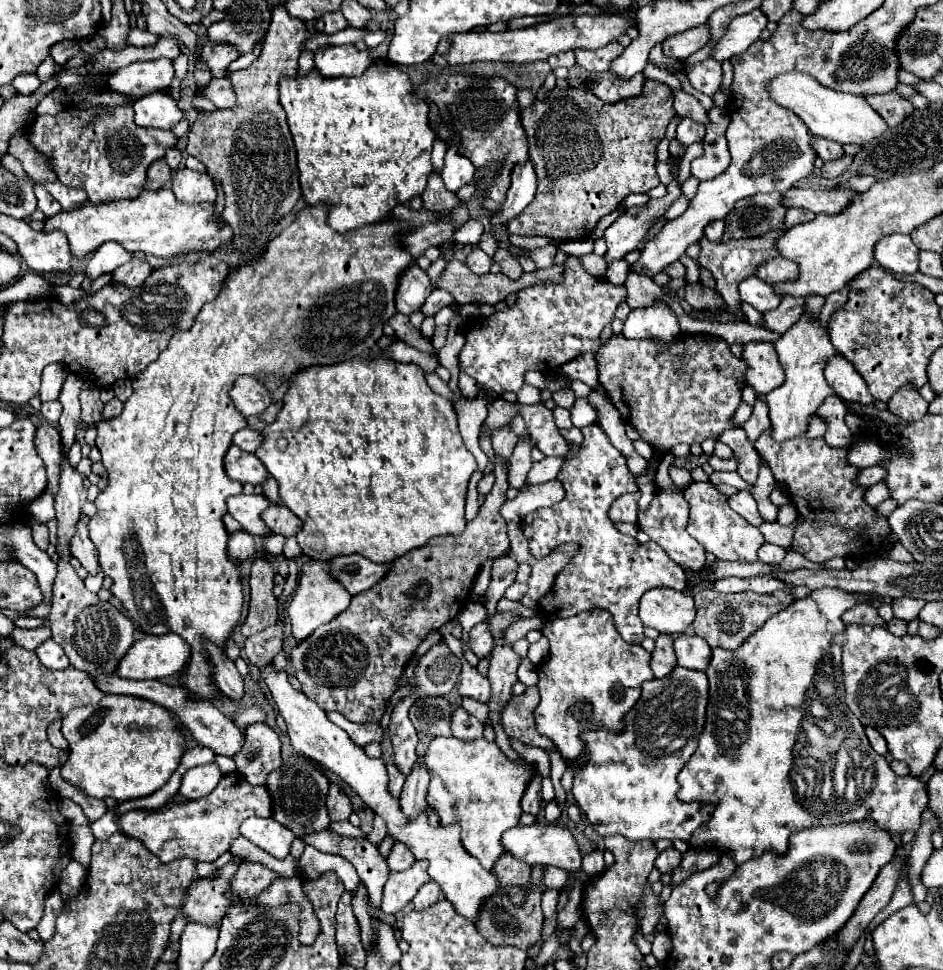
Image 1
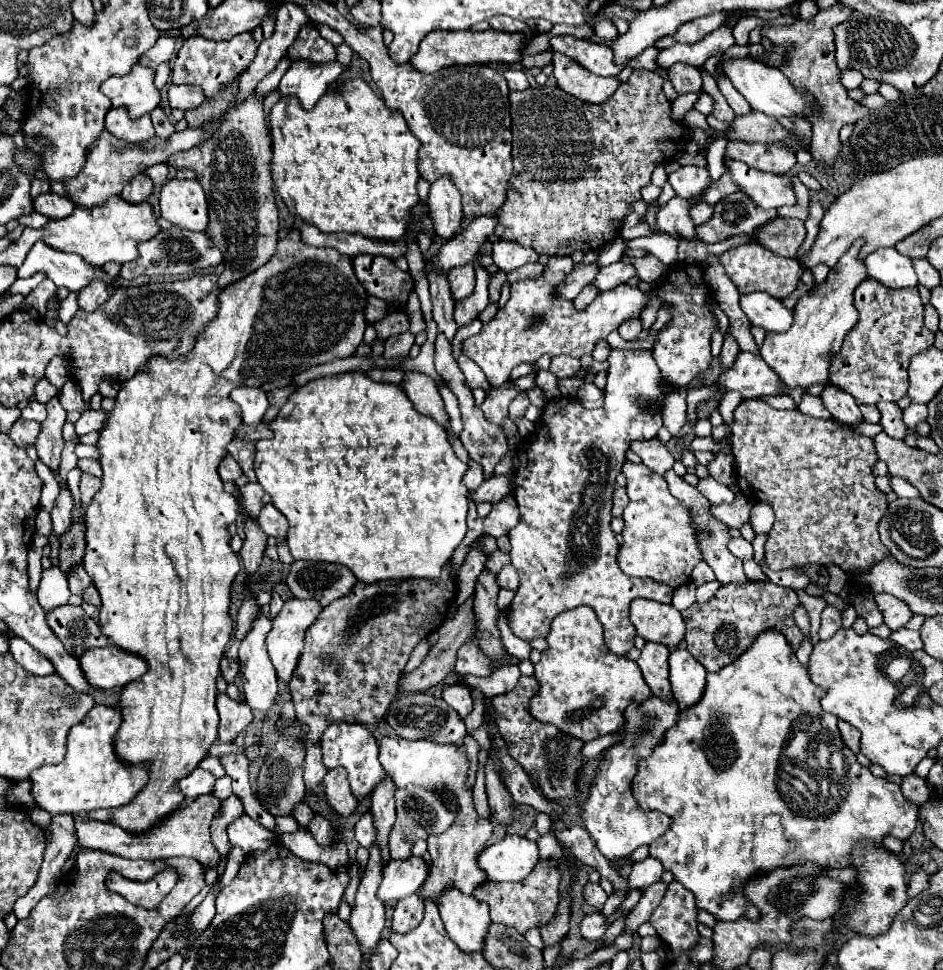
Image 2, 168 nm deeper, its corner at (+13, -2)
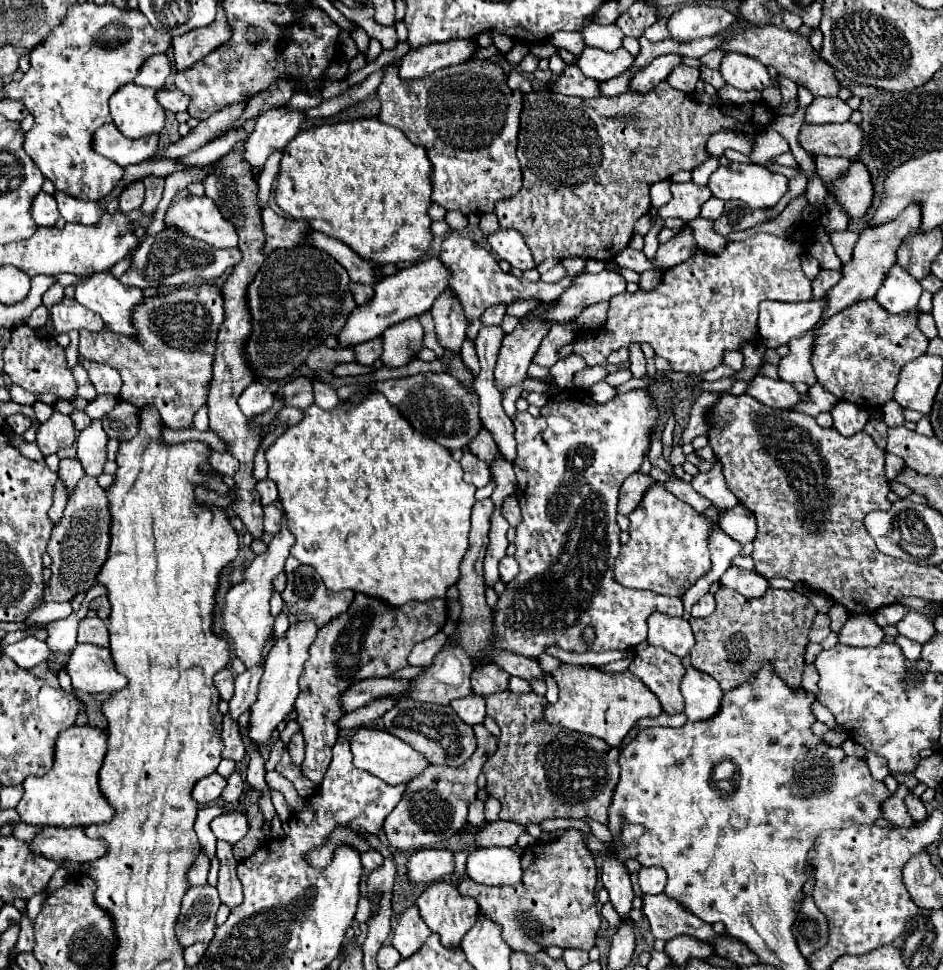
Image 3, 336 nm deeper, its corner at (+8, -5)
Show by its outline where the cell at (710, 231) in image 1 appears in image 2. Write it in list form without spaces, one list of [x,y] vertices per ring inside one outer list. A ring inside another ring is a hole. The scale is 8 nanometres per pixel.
[[[699,203],[691,209],[691,219],[693,219],[695,225],[707,223],[711,219],[711,215],[713,215],[713,207],[709,203]]]

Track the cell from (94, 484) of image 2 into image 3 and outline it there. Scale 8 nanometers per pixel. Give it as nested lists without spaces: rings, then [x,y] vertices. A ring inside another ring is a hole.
[[[84,476],[76,486],[76,494],[66,504],[62,522],[54,526],[48,542],[52,578],[48,590],[44,592],[44,602],[72,600],[78,592],[86,592],[96,584],[98,568],[104,564],[108,552],[108,522],[108,500],[104,490],[98,486],[96,478]]]

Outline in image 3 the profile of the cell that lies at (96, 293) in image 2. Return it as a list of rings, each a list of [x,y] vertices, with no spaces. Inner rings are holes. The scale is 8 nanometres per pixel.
[[[64,298],[60,304],[52,308],[52,322],[56,332],[70,332],[70,330],[92,330],[100,332],[104,322],[92,310],[80,306],[74,298]]]

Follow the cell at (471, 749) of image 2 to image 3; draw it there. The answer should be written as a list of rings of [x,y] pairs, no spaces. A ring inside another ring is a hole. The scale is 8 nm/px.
[[[476,798],[476,800],[469,805],[468,822],[474,824],[474,826],[478,826],[478,824],[484,822],[484,802],[482,802],[482,800]]]

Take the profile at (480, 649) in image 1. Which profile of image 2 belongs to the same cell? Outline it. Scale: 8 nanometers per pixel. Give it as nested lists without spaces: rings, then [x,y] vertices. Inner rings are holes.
[[[475,641],[465,643],[459,653],[457,653],[457,663],[455,663],[455,671],[461,675],[477,675],[477,677],[487,677],[491,675],[493,667],[491,667],[491,659],[487,659],[487,655],[483,655],[477,647]]]

